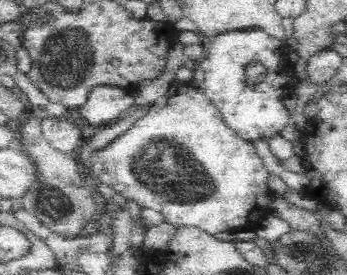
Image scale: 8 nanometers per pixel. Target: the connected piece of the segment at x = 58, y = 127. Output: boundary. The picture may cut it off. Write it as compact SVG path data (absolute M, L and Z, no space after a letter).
M43 117L42 134L57 152L68 156L72 151L78 152L82 143L80 127L66 118Z

